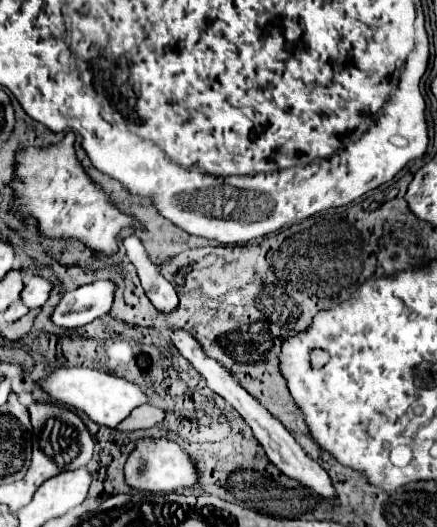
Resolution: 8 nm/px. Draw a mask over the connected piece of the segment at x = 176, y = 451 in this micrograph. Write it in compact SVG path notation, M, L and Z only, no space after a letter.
M159 437L159 439L143 439L137 443L137 449L131 453L127 465L125 465L125 479L131 487L151 493L171 493L181 487L189 487L197 481L197 473L193 469L193 463L189 455L179 447L175 439Z

